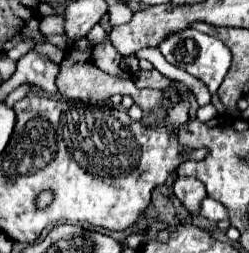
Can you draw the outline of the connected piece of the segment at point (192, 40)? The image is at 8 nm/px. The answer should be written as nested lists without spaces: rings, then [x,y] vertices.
[[[186,29],[176,35],[170,35],[166,41],[160,43],[160,51],[168,63],[172,63],[172,65],[188,71],[190,75],[198,77],[200,81],[204,81],[208,85],[208,89],[212,91],[212,95],[216,95],[216,89],[220,87],[222,79],[226,77],[230,63],[232,63],[230,49],[220,39],[206,35],[206,33],[200,33],[196,29]]]

